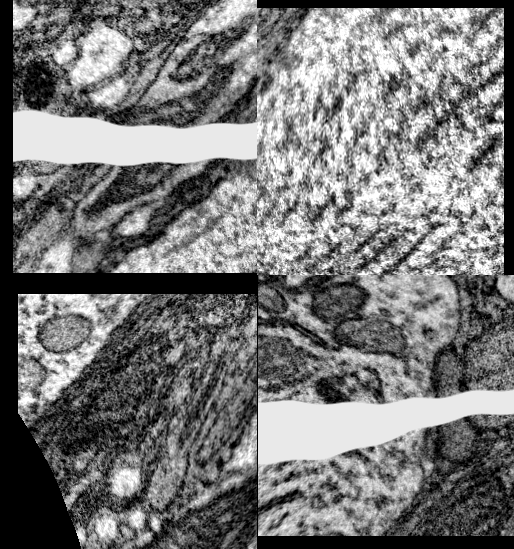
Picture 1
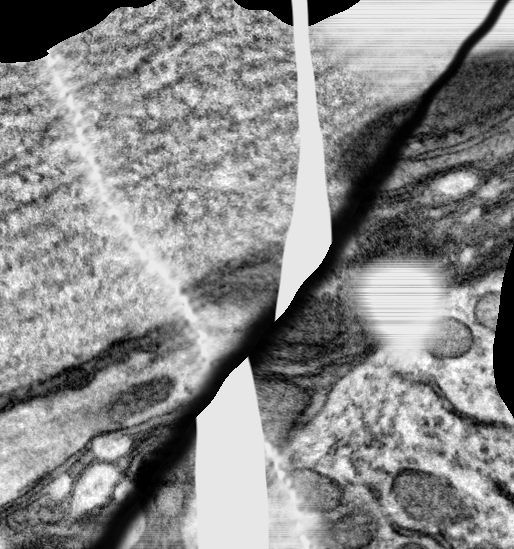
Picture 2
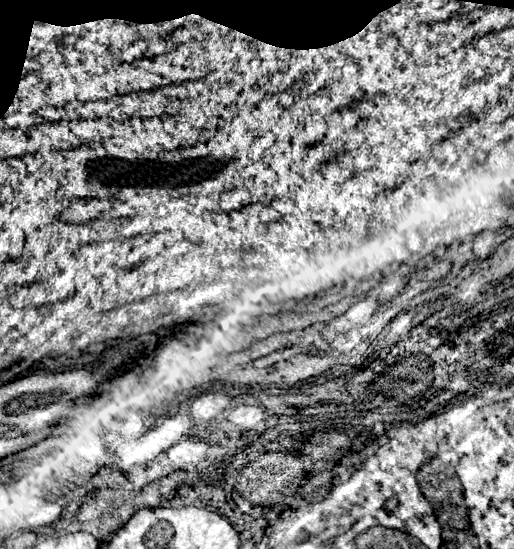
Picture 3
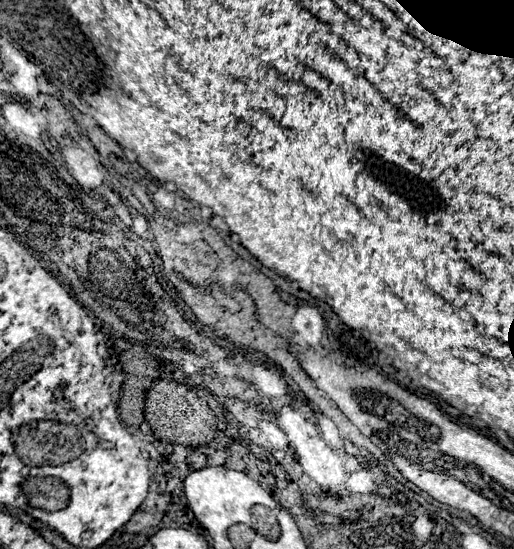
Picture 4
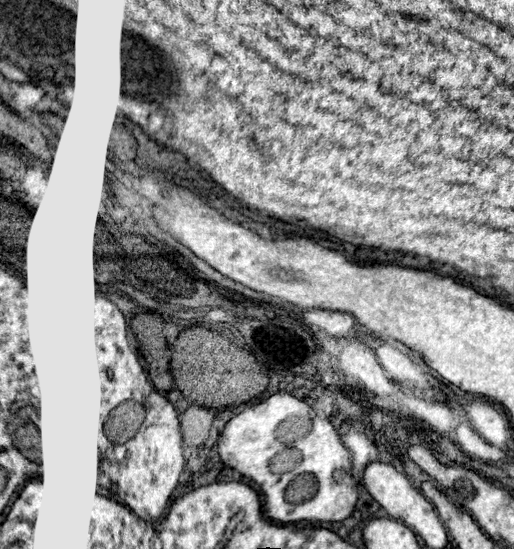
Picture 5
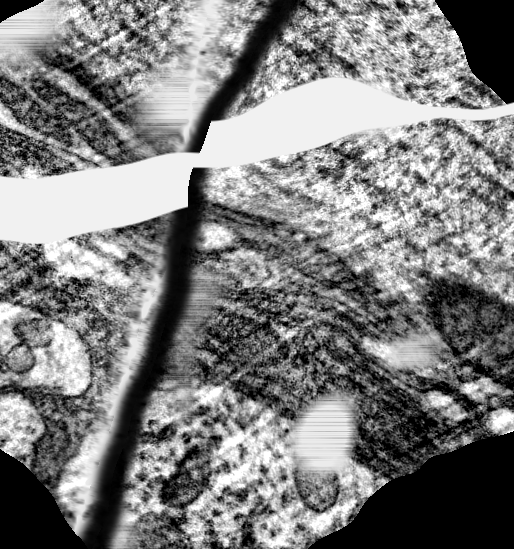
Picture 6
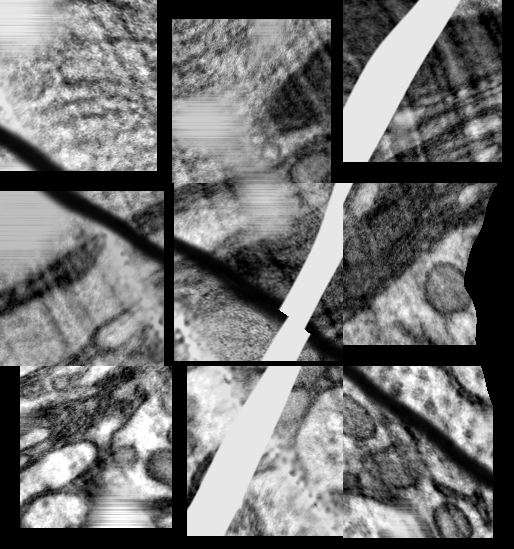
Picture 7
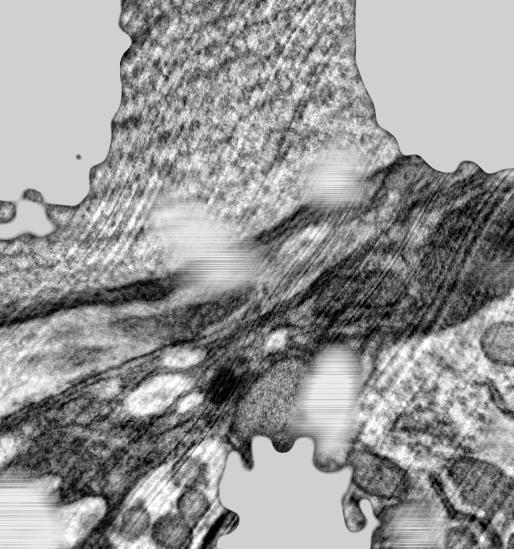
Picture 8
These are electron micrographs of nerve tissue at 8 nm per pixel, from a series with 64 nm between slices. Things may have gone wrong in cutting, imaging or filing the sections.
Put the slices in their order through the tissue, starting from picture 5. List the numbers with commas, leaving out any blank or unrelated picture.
5, 7, 2, 8, 1, 6, 4, 3

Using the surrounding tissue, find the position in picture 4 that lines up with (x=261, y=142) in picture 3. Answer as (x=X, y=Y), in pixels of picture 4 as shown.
(x=309, y=86)

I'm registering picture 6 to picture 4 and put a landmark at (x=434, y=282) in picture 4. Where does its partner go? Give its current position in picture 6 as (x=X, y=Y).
(x=184, y=18)

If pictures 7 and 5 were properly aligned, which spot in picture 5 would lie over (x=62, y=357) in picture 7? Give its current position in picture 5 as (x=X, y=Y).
(x=385, y=330)

